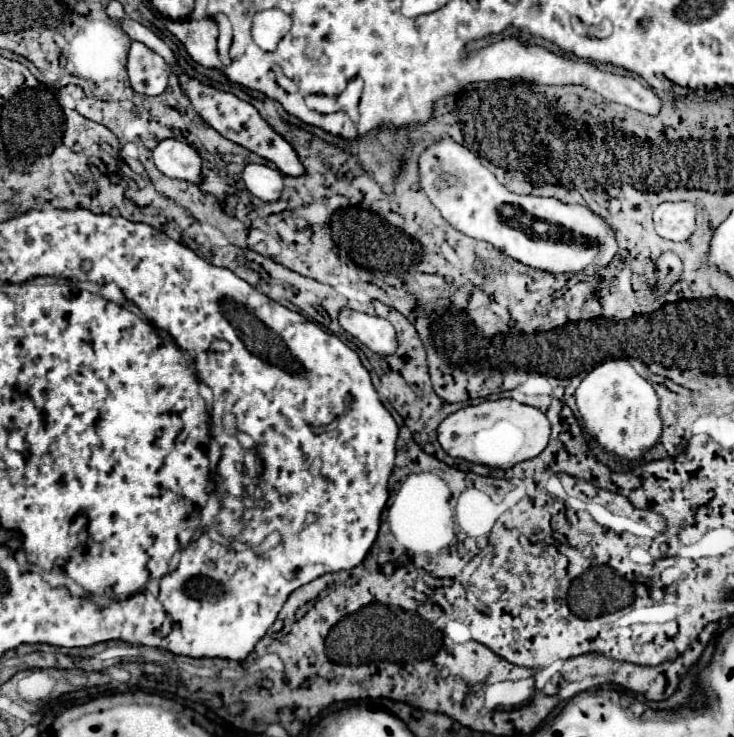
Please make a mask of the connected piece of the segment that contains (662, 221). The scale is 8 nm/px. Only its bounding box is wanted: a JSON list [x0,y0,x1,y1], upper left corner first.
[653,201,696,241]

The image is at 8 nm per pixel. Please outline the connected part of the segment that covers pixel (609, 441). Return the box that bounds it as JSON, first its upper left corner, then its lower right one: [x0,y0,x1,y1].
[575,360,663,462]

